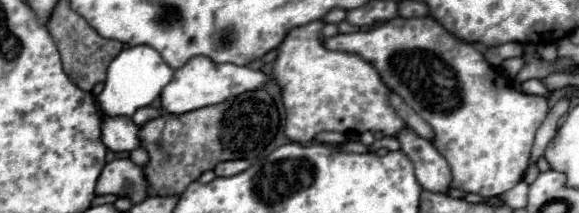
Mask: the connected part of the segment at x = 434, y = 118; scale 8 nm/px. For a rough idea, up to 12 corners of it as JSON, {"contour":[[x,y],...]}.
{"contour":[[432,17],[324,39],[434,129],[452,187],[510,191],[548,101]]}

